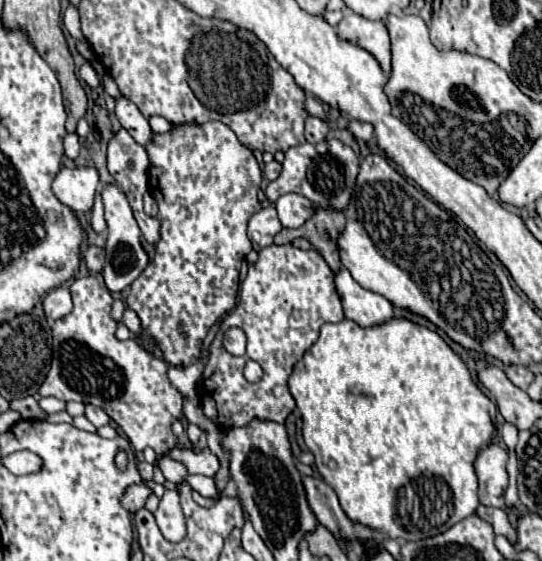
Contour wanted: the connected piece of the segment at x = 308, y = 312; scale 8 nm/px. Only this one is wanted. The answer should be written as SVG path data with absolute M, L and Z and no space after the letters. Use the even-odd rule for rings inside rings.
M270 245L270 247L262 249L258 261L254 265L250 265L248 275L242 283L240 303L234 307L234 311L230 311L222 319L220 329L210 345L210 357L208 357L204 375L202 375L202 387L204 387L204 391L208 387L214 387L214 389L202 393L204 413L210 419L214 419L218 423L218 427L222 427L222 429L242 427L242 425L250 423L250 419L254 419L254 417L284 423L286 417L296 409L296 401L288 391L288 377L292 373L292 367L316 343L316 339L320 335L320 327L324 323L340 323L342 319L344 319L344 311L342 311L340 295L334 285L334 273L316 249L302 251L294 245ZM230 327L240 327L246 333L246 337L248 337L246 355L248 357L234 357L230 353L226 353L226 349L222 345L222 337ZM244 359L254 359L264 369L264 377L258 383L250 383L242 375Z

